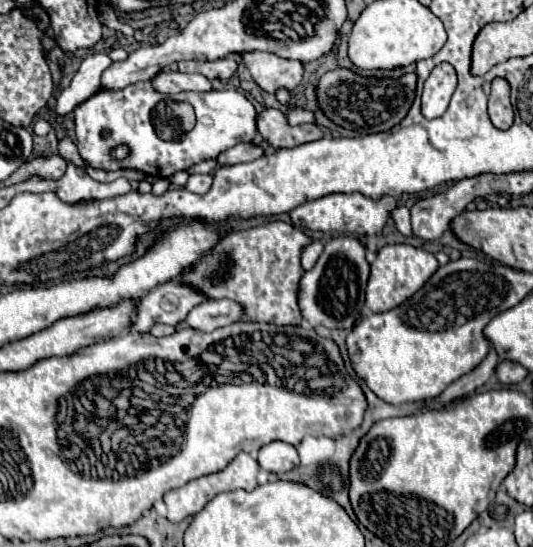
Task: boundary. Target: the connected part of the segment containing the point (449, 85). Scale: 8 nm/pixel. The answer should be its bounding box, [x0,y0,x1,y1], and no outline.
[422,62,456,120]

